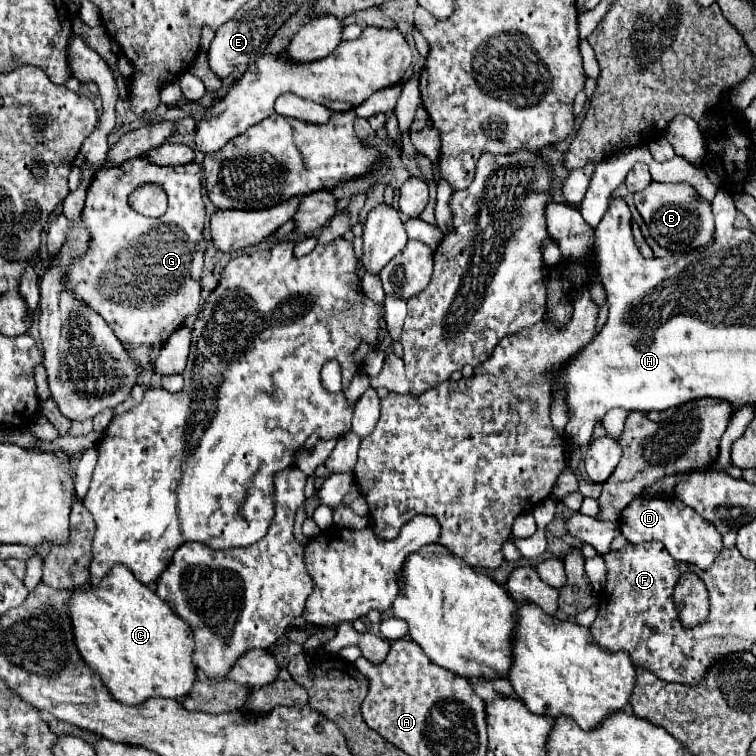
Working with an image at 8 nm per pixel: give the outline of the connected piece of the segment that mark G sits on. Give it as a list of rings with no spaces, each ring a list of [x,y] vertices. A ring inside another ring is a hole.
[[[137,156],[129,158],[117,168],[97,172],[93,184],[87,190],[81,218],[91,234],[89,248],[81,258],[73,262],[73,266],[65,270],[63,282],[75,298],[103,316],[103,320],[111,326],[111,330],[127,350],[137,346],[161,346],[199,306],[203,262],[207,252],[207,242],[203,238],[205,204],[201,198],[201,180],[203,170],[199,168],[199,164],[191,162],[185,166],[159,166],[145,156]],[[143,182],[155,182],[165,188],[169,206],[163,216],[149,218],[143,214],[135,214],[127,206],[127,196],[135,186],[141,186]]]

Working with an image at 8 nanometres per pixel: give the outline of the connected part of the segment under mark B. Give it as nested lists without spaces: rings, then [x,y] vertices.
[[[651,182],[645,190],[635,194],[635,206],[649,226],[651,236],[655,242],[667,250],[673,252],[685,252],[693,248],[705,246],[713,238],[715,222],[713,222],[713,212],[709,204],[699,204],[699,192],[687,184],[661,184],[661,182]]]

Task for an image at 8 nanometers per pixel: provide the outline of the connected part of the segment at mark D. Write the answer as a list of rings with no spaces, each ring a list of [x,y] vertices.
[[[639,496],[639,498],[635,498],[621,512],[619,526],[621,526],[621,534],[631,544],[643,544],[643,542],[651,542],[651,540],[663,542],[675,560],[697,564],[701,570],[707,570],[723,548],[721,534],[715,530],[715,526],[705,522],[695,510],[691,510],[689,506],[685,506],[683,502],[679,502],[673,496],[663,496],[663,498]]]

